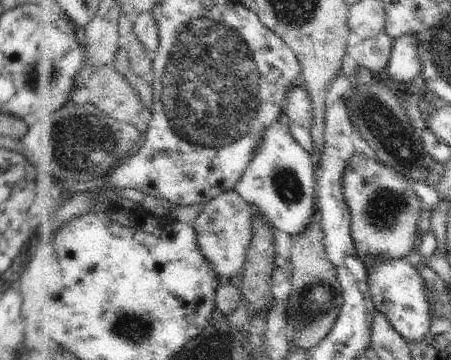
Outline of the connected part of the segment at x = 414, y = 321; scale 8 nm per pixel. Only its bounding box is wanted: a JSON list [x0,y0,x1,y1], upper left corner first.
[368,254,431,342]

